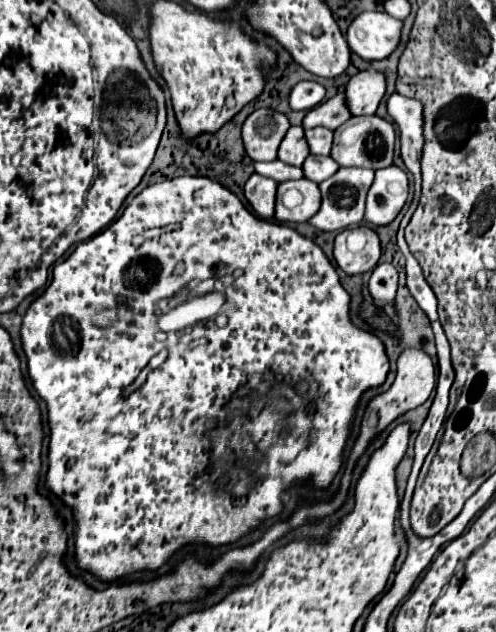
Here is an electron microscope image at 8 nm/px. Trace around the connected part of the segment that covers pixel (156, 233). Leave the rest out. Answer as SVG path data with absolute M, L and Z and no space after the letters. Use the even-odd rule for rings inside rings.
M179 176L179 178L165 180L161 184L147 186L141 194L137 194L127 204L123 214L111 226L107 226L103 232L95 234L93 238L81 242L69 258L59 262L53 268L53 280L47 286L47 290L37 300L33 300L31 306L25 312L23 326L21 326L21 344L23 344L23 352L27 356L27 370L29 370L31 384L35 388L35 392L39 394L39 398L47 406L47 422L49 422L49 454L47 454L47 458L49 458L49 468L47 468L47 476L45 476L45 488L49 492L53 492L57 498L61 498L61 502L67 508L71 508L71 512L73 512L75 564L77 564L77 568L81 572L93 574L99 582L115 582L115 580L121 580L129 574L143 572L143 570L157 572L163 564L169 562L169 558L173 554L177 554L181 548L185 548L189 544L225 546L225 544L235 544L237 540L247 536L251 530L255 530L259 526L259 520L263 520L263 516L269 516L267 508L263 508L261 502L259 502L259 498L265 496L265 492L267 492L267 496L275 494L275 492L283 494L283 488L285 490L291 488L293 480L311 480L313 490L325 490L331 484L331 480L335 478L335 474L339 472L339 468L341 468L343 450L345 450L347 438L351 434L351 428L353 428L355 414L357 414L363 392L383 386L385 378L389 374L389 358L387 358L387 352L385 352L385 344L375 334L371 334L367 330L361 330L351 322L349 304L351 304L351 296L341 286L339 274L335 272L335 268L329 262L329 258L325 256L325 252L313 240L301 236L297 230L293 230L285 224L267 222L267 220L255 216L253 212L249 212L243 206L243 202L231 190L227 190L219 182L215 182L211 178L203 178L203 176L201 178L199 176ZM209 220L213 222L213 228L205 228L205 222L209 222ZM237 268L241 268L243 274L233 280L233 288L229 288L227 302L221 310L221 312L231 312L231 331L227 330L227 336L207 336L207 342L199 344L199 346L191 346L191 342L189 344L175 344L173 364L163 364L159 370L152 370L158 368L168 358L167 352L157 354L157 340L155 340L155 334L159 330L157 328L157 312L155 312L159 300L157 300L157 290L153 292L153 286L157 284L161 274L165 272L165 286L167 286L165 296L173 296L171 292L175 290L175 284L177 284L177 290L181 290L181 288L185 288L185 284L189 280L193 280L193 276L201 278L207 272L209 274L233 274ZM267 368L275 368L275 376L271 376L271 374L265 376L267 382L273 382L273 380L285 380L285 382L291 380L293 382L293 388L289 390L289 396L291 396L289 404L295 404L295 400L305 396L305 394L309 396L309 408L315 410L313 428L309 430L309 436L307 436L309 446L305 450L301 450L299 456L291 464L279 464L277 460L275 462L267 460L267 464L271 466L271 472L279 478L271 480L273 486L265 486L267 480L263 478L261 482L257 482L257 486L253 488L249 498L233 502L231 496L223 488L213 488L209 484L207 476L203 476L199 480L201 482L199 488L193 490L189 486L189 476L191 474L199 476L207 468L209 454L207 454L205 432L213 430L215 424L217 424L217 420L213 416L209 416L209 410L215 406L215 402L227 402L235 392L243 390L243 386L247 384L247 380L253 372L265 372Z

